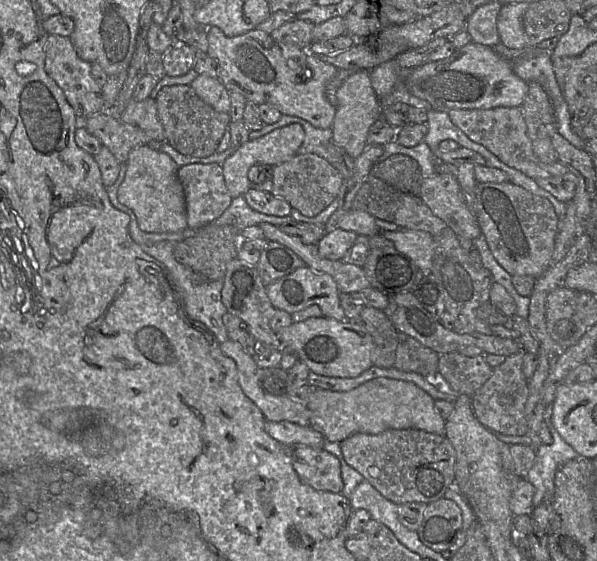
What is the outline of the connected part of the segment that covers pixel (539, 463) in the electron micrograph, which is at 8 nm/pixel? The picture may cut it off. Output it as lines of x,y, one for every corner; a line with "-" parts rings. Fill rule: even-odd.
552,403
544,410
544,422
547,425
552,442
536,448
536,457
525,479
535,488
533,506
548,501
554,492
554,478
557,470
567,461
575,459
578,454
559,435
552,423

